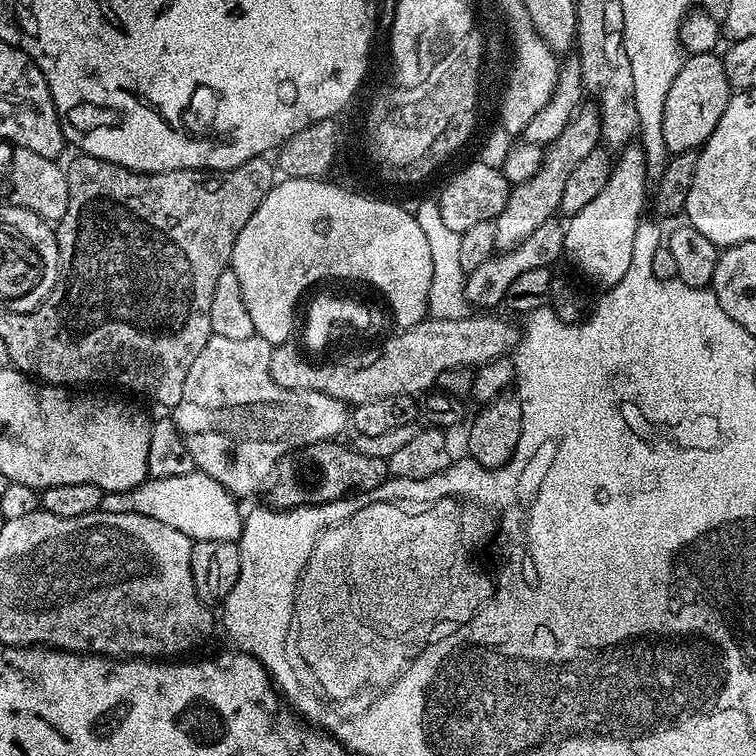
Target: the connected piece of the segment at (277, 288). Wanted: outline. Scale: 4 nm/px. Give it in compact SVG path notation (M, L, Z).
M284 178L273 184L266 198L262 198L258 210L254 210L250 222L242 226L242 234L238 234L232 247L230 267L234 274L238 274L242 299L254 321L256 335L266 338L266 342L273 346L284 344L284 336L288 336L288 324L292 324L292 300L296 300L296 292L300 292L310 278L324 276L324 272L344 272L344 276L368 276L368 280L376 280L376 284L388 288L392 304L396 304L396 313L400 315L400 324L408 328L428 316L430 278L434 274L434 266L430 263L426 234L422 226L418 226L415 215L388 200L359 196L348 188L339 188L328 182L324 178Z

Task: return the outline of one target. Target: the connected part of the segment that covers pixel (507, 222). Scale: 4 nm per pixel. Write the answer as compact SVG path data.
M582 106L574 115L572 121L554 138L554 142L544 148L542 166L534 174L534 178L526 178L526 182L515 185L509 191L508 201L494 221L496 225L496 247L507 250L526 242L542 222L553 219L560 212L562 193L566 191L566 182L570 174L578 167L578 162L590 154L590 150L601 147L600 113L595 107Z

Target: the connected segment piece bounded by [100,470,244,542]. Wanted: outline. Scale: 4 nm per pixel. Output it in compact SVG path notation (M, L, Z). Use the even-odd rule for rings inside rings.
M197 470L179 478L149 478L130 491L105 493L100 503L100 512L138 513L144 517L153 517L186 534L194 542L238 542L244 525L244 514L240 512L238 504L235 496L220 482L215 482L214 478Z

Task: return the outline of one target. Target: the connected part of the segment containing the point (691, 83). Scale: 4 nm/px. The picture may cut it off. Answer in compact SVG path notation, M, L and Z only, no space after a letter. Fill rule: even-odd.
M715 51L694 52L685 59L674 74L670 90L666 90L666 107L662 109L662 130L669 153L695 152L714 134L722 110L726 110L729 98L734 94L728 85L723 59Z

